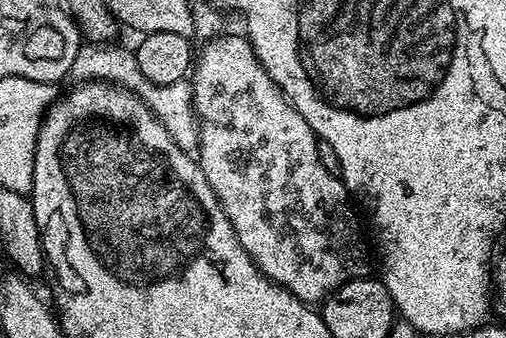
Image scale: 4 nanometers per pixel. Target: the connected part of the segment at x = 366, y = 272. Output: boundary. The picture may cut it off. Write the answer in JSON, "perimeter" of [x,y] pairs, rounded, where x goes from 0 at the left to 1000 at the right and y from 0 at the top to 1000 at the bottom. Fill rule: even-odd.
{"perimeter":[[[445,95],[431,112],[407,121],[397,136],[399,148],[393,148],[387,163],[385,192],[377,207],[381,320],[393,364],[385,464],[397,491],[401,521],[409,521],[409,544],[417,544],[441,627],[449,627],[449,651],[457,651],[457,675],[464,675],[464,698],[472,698],[472,722],[480,722],[488,757],[506,781],[512,805],[520,805],[520,817],[528,817],[543,840],[557,846],[561,858],[575,864],[593,893],[632,899],[650,873],[664,864],[680,834],[731,820],[729,740],[721,731],[719,698],[706,683],[706,645],[698,636],[696,615],[690,612],[692,565],[684,562],[680,538],[668,518],[646,509],[646,497],[638,497],[638,485],[630,476],[626,393],[619,388],[615,367],[607,367],[607,355],[599,355],[599,343],[591,343],[587,322],[536,237],[536,225],[528,225],[520,189],[512,189],[512,178],[504,166],[490,112],[474,98],[468,101]]]}

